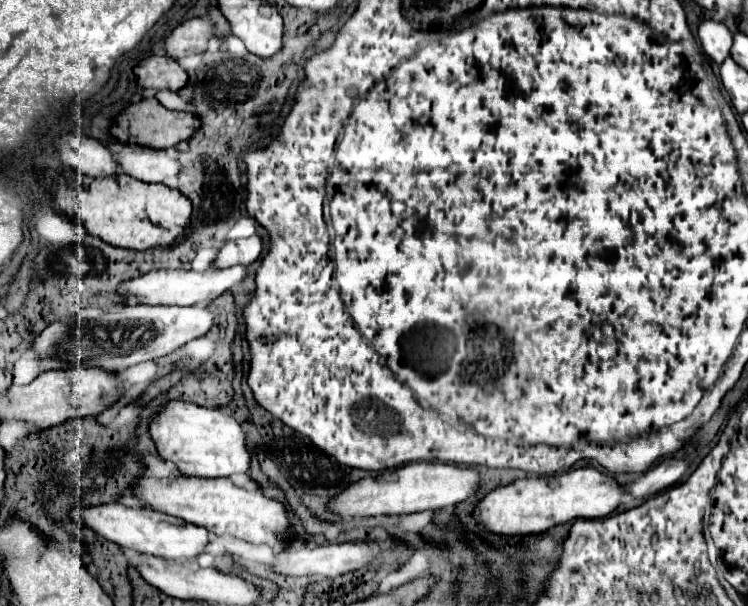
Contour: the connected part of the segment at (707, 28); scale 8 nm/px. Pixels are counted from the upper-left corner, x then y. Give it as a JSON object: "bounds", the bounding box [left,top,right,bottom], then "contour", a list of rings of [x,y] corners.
{"bounds":[698,18,732,64],"contour":[[[708,18],[702,20],[698,26],[698,38],[702,42],[704,52],[716,62],[720,64],[726,56],[730,56],[730,46],[732,46],[732,32],[728,30],[728,26],[720,20]]]}

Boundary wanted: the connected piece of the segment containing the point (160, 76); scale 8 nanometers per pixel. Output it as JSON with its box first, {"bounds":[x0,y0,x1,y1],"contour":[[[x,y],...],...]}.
{"bounds":[136,56,188,90],"contour":[[[150,56],[136,66],[138,82],[142,88],[180,90],[188,84],[188,72],[168,56]]]}

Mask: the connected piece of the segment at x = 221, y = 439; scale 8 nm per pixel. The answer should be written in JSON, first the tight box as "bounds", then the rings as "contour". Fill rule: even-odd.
{"bounds":[150,402,250,478],"contour":[[[168,402],[150,426],[150,434],[160,456],[174,462],[184,476],[218,478],[250,470],[246,432],[230,414],[218,408],[204,408],[190,402]]]}

